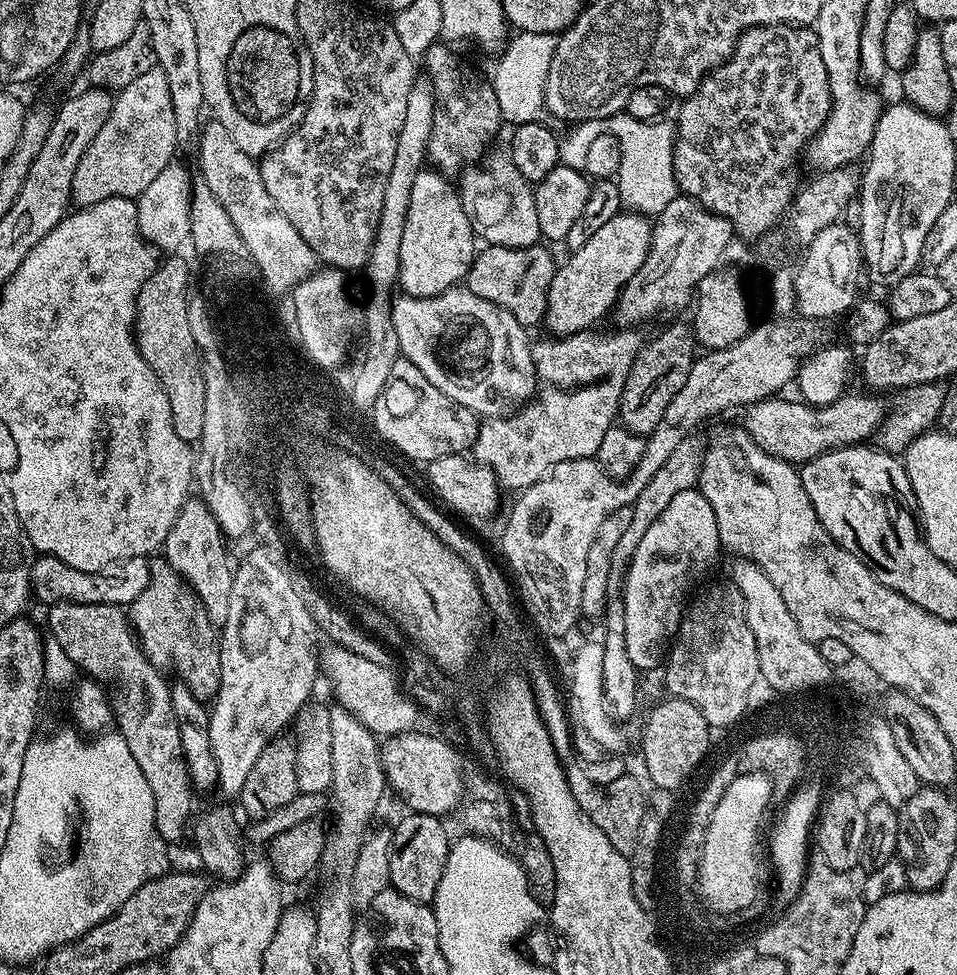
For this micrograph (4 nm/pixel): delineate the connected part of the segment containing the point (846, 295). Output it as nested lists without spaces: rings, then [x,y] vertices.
[[[843,222],[826,226],[826,230],[822,230],[822,234],[818,234],[818,238],[814,238],[803,252],[800,268],[795,269],[799,315],[812,321],[843,317],[851,312],[858,299],[856,291],[860,288],[860,276],[862,280],[862,253],[857,229],[849,228]]]

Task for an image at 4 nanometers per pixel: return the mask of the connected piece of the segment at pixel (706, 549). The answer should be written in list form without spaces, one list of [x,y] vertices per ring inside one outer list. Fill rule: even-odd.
[[[696,488],[674,494],[670,506],[654,518],[654,526],[642,534],[642,542],[634,550],[622,585],[626,654],[630,654],[630,662],[634,662],[637,670],[659,669],[665,663],[666,653],[684,619],[684,595],[715,566],[720,552],[722,545],[714,506]]]

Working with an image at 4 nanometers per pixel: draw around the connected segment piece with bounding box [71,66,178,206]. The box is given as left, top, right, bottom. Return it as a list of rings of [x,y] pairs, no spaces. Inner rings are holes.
[[[157,66],[146,70],[142,78],[130,82],[122,91],[115,93],[112,109],[106,118],[106,126],[94,134],[94,142],[82,154],[82,162],[78,162],[78,170],[74,170],[72,183],[72,197],[77,205],[87,206],[94,202],[102,202],[102,198],[139,198],[142,190],[166,170],[166,166],[173,163],[172,156],[178,149],[176,127],[174,126],[174,110],[170,106],[170,85],[166,82],[166,74]]]

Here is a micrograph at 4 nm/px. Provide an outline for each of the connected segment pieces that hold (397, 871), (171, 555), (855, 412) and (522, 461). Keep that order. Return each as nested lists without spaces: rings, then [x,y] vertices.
[[[408,812],[392,828],[388,883],[398,894],[419,904],[431,905],[435,901],[438,882],[442,882],[442,874],[446,870],[450,839],[444,823],[438,816]]]
[[[190,498],[182,506],[174,526],[166,534],[162,545],[163,559],[184,579],[192,593],[200,599],[200,605],[212,623],[223,625],[226,610],[230,606],[230,586],[234,575],[234,564],[228,561],[228,552],[224,549],[226,537],[214,514],[204,505],[203,499]]]
[[[844,394],[832,404],[812,407],[805,402],[769,398],[751,405],[743,413],[743,431],[759,448],[766,450],[779,460],[793,466],[802,466],[807,460],[818,458],[824,452],[833,452],[835,448],[851,448],[871,441],[880,431],[880,425],[886,415],[886,404],[878,400],[877,395],[850,396]]]
[[[632,326],[616,330],[620,332],[600,331],[589,330],[548,340],[537,339],[532,345],[532,357],[536,366],[536,395],[519,412],[510,416],[493,416],[481,423],[470,452],[477,464],[485,464],[492,469],[503,489],[529,488],[551,468],[558,466],[558,462],[595,457],[598,446],[602,446],[602,438],[606,438],[606,430],[617,423],[626,374],[630,374],[630,366],[640,352],[642,339],[636,333],[639,331]]]

